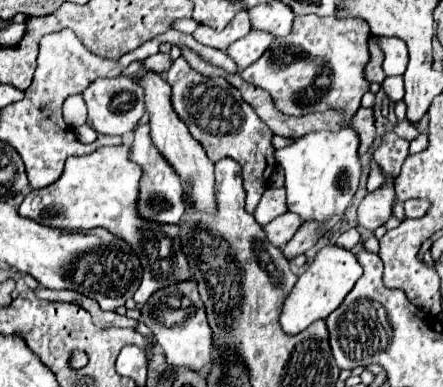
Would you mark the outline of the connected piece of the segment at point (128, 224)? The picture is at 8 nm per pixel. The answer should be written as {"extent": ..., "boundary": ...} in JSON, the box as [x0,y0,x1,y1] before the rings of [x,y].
{"extent":[18,144,190,306],"boundary":[[[126,144],[120,146],[104,146],[86,156],[72,156],[66,160],[64,174],[42,190],[32,190],[18,208],[18,214],[30,218],[34,222],[62,228],[62,230],[90,230],[90,228],[106,228],[112,234],[126,240],[132,250],[140,256],[144,276],[142,284],[136,290],[133,299],[136,306],[144,306],[146,300],[168,284],[190,278],[190,270],[186,264],[186,256],[180,252],[180,226],[162,226],[156,222],[142,220],[136,210],[138,198],[138,182],[142,170],[138,164],[128,158],[130,148]]]}

